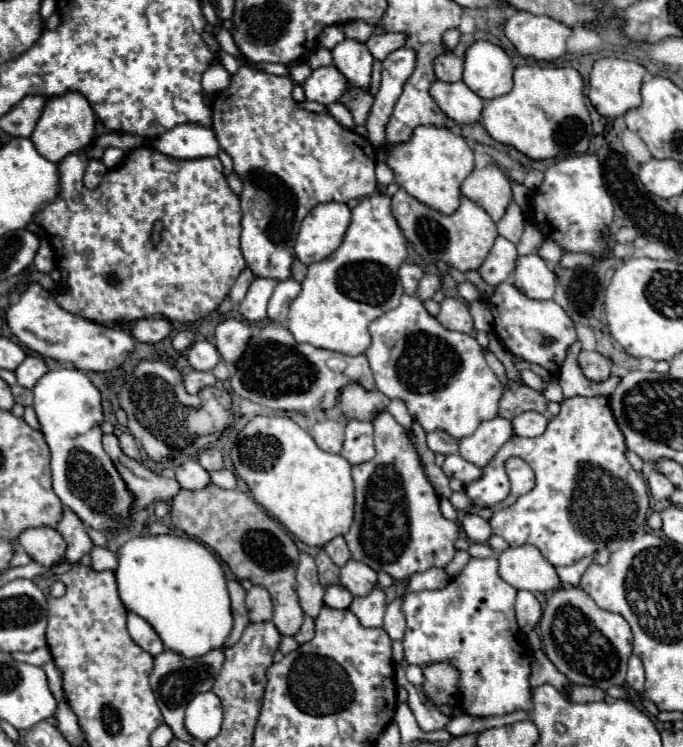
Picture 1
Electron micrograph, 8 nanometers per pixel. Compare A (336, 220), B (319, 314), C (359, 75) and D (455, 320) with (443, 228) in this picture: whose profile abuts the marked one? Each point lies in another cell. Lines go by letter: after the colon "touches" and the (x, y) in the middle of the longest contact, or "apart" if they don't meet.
A: apart
B: touches (397, 222)
C: apart
D: apart

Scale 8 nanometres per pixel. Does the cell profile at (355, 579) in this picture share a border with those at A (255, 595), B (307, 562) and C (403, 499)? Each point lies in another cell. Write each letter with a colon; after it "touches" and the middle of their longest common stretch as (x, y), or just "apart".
A: apart
B: apart
C: touches (364, 564)

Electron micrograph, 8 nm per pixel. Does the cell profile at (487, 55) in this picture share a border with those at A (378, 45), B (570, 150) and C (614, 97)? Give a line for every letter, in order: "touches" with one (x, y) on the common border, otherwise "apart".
A: apart
B: touches (508, 91)
C: apart

